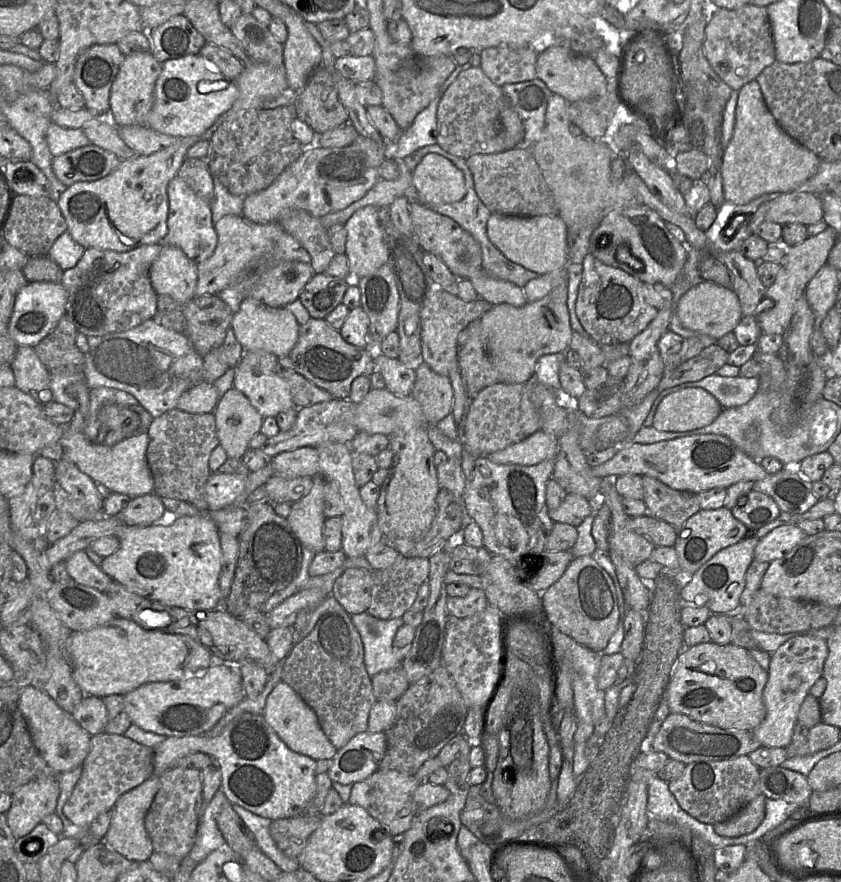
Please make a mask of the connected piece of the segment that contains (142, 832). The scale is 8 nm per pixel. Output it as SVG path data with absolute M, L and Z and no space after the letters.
M152 775L140 785L121 795L111 810L109 828L104 837L105 843L112 850L132 862L149 861L154 852L145 828L145 817L159 787L159 776Z

